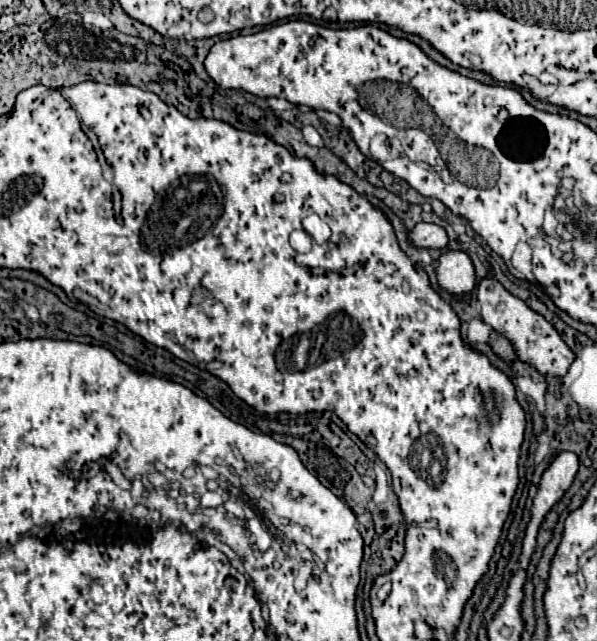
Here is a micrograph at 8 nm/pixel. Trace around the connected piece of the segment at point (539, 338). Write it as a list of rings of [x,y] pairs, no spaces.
[[[490,277],[478,283],[478,301],[482,307],[484,323],[488,323],[494,331],[504,335],[512,343],[514,353],[522,363],[532,365],[540,375],[548,377],[564,377],[568,373],[576,355],[542,315],[532,311],[522,299],[508,293],[496,279]]]

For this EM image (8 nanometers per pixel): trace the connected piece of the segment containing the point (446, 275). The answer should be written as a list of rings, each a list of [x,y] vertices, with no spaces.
[[[444,251],[436,261],[436,279],[446,293],[462,301],[468,301],[476,287],[476,271],[464,251]]]

